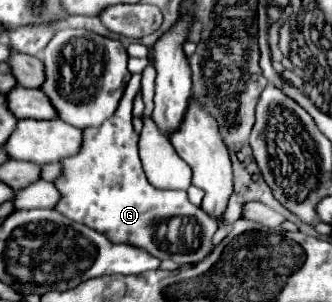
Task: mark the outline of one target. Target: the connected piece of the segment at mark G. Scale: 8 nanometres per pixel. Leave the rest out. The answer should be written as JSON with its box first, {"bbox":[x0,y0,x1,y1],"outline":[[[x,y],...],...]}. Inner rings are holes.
{"bbox":[56,75,218,265],"outline":[[[132,75],[122,101],[110,119],[106,119],[100,127],[84,129],[80,153],[62,159],[64,173],[56,179],[62,199],[56,205],[56,211],[110,237],[114,243],[142,247],[158,259],[172,259],[178,265],[200,263],[214,249],[212,237],[218,229],[218,221],[208,217],[202,207],[192,205],[186,191],[164,191],[148,183],[138,157],[138,133],[132,127],[132,105],[134,97],[140,93],[140,79],[140,75]],[[174,217],[182,219],[176,229],[178,249],[174,249],[174,243],[168,237],[168,223]]]}

